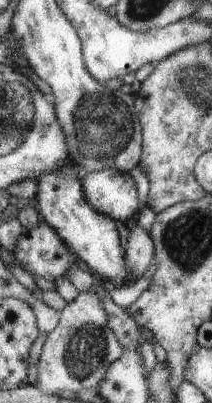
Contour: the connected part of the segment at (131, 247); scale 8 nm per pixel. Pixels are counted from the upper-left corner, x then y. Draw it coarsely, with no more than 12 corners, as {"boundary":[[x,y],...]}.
{"boundary":[[131,224],[124,257],[139,279],[156,260],[150,233]]}

